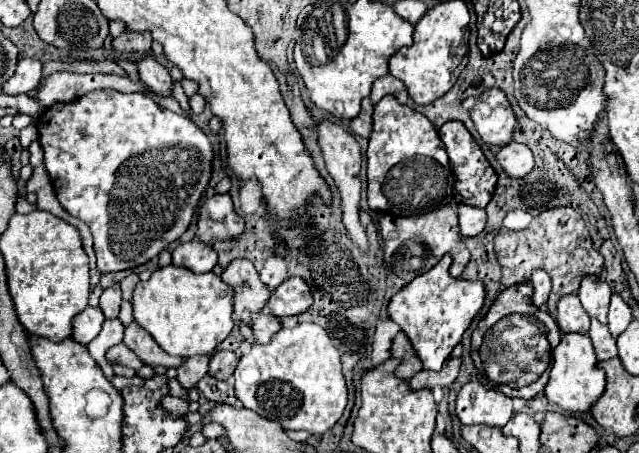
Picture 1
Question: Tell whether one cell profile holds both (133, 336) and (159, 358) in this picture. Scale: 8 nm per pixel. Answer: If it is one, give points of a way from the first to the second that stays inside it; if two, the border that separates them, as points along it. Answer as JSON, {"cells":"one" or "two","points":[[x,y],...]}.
{"cells":"one","points":[[139,341],[153,357]]}

